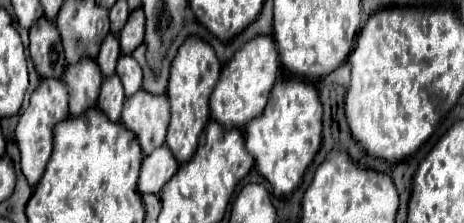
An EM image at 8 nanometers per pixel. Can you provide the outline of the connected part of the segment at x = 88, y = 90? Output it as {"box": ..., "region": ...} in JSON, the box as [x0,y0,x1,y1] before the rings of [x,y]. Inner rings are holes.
{"box":[64,58,102,118],"region":[[[92,58],[70,64],[64,76],[64,84],[70,92],[70,118],[82,116],[82,112],[96,104],[100,92],[102,74],[98,70],[98,64]]]}

